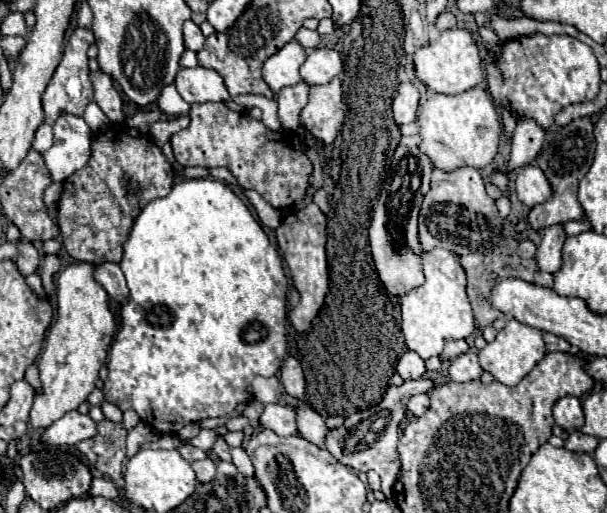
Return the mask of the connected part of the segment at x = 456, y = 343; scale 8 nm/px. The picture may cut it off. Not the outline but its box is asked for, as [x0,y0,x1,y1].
[441,340,469,360]

